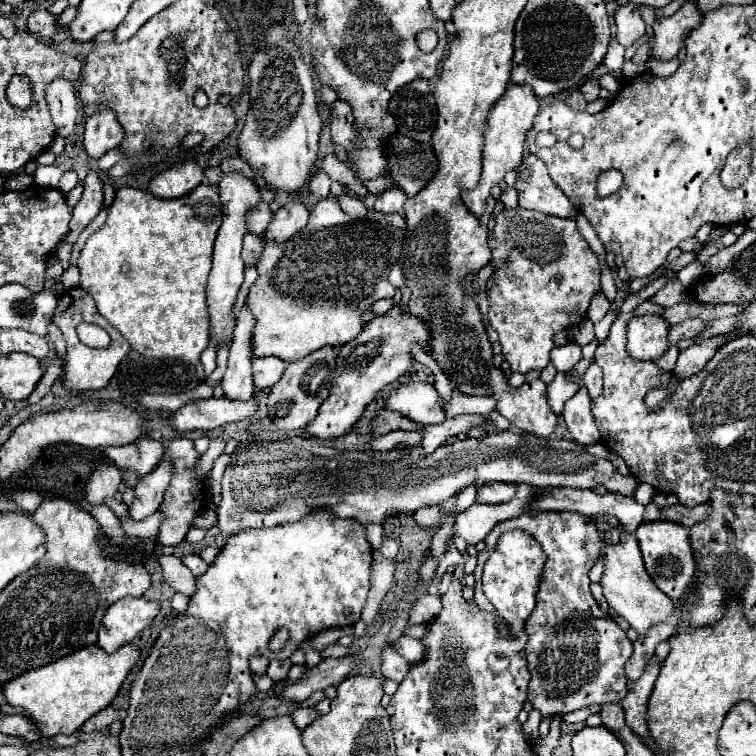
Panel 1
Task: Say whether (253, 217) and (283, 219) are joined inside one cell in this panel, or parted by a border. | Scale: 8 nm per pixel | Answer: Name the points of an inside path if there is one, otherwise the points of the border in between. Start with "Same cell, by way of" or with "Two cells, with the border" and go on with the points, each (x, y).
Two cells, with the border (264, 238), (265, 233), (267, 232), (267, 227), (271, 224), (274, 213)

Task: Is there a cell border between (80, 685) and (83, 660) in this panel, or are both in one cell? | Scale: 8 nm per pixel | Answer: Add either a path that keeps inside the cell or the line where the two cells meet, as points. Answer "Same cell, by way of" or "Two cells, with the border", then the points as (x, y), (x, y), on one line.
Same cell, by way of (85, 673)

